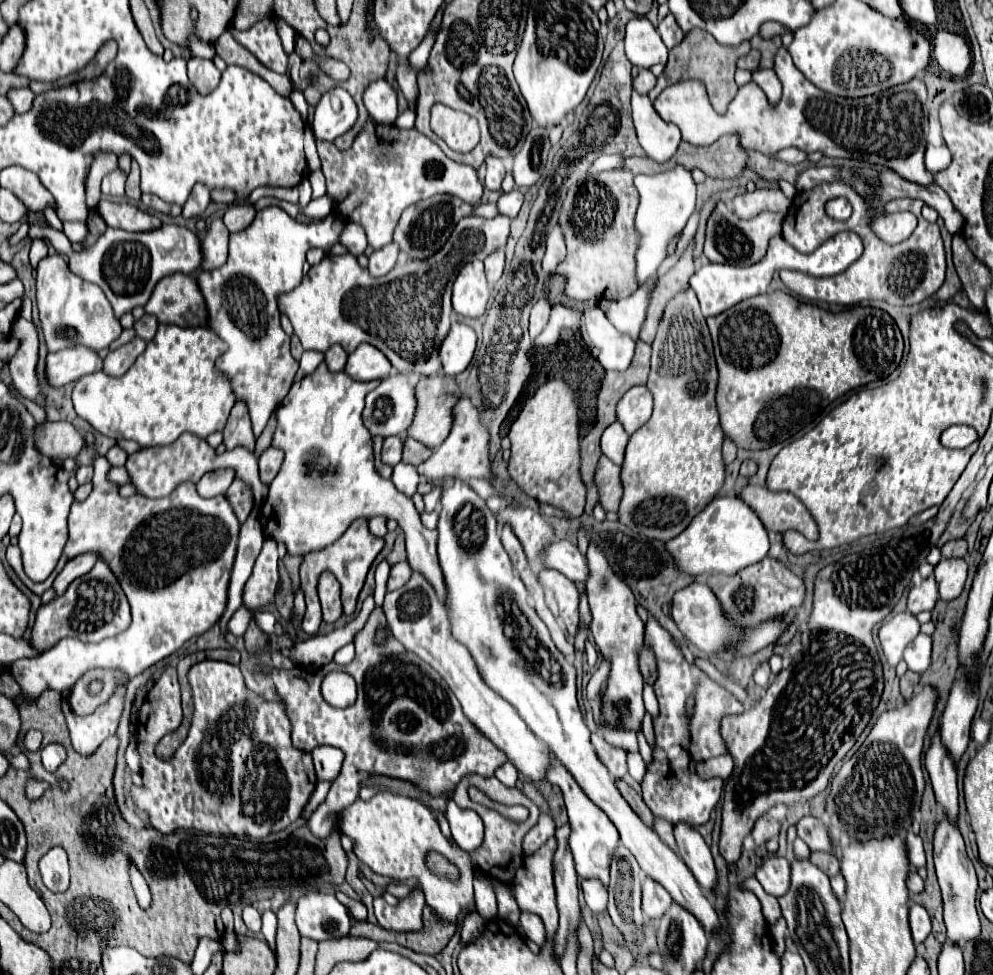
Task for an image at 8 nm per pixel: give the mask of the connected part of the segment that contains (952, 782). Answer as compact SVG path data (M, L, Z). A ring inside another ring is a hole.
M941 730L931 738L931 746L925 752L925 768L929 772L935 798L941 810L955 822L957 820L957 772L949 750L943 746Z

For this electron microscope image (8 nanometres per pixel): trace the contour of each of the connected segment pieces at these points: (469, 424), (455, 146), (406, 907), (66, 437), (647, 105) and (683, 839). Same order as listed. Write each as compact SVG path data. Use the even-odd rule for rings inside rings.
M465 396L453 408L453 428L451 428L449 438L437 450L433 450L431 458L425 464L419 464L419 476L427 482L443 482L445 478L453 478L453 480L471 480L471 478L491 480L495 476L493 476L493 470L491 470L489 446L491 446L489 428L481 422L481 416L477 412L477 408Z
M433 104L431 130L439 138L443 138L451 150L457 150L457 152L469 152L479 142L477 120L445 104Z
M413 890L407 900L397 906L389 906L385 900L375 900L375 916L379 926L393 932L419 932L423 930L423 908L425 896L421 890Z
M47 422L37 426L37 448L41 454L55 460L75 460L75 456L85 448L85 438L69 422Z
M637 90L633 92L633 122L635 122L639 144L647 152L647 156L659 163L669 161L682 141L681 132L676 125L665 122L657 114L657 110L655 110L655 106L647 94L639 94Z
M677 822L673 826L673 834L677 842L677 854L683 858L687 868L693 872L699 886L703 890L711 890L717 882L717 874L715 874L713 856L703 836L685 822Z

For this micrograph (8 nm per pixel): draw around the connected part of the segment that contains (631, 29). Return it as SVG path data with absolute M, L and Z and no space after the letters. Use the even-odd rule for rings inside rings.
M641 16L627 24L625 54L633 66L651 68L655 64L667 64L667 46L653 24Z

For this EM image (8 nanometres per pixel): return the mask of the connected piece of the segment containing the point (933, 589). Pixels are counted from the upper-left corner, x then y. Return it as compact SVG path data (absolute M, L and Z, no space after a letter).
M933 576L923 580L919 586L913 586L907 594L907 612L917 614L923 610L933 610L935 602L939 600L937 594L937 582Z

